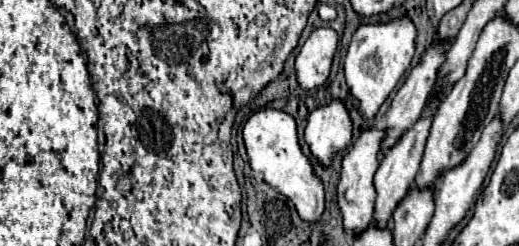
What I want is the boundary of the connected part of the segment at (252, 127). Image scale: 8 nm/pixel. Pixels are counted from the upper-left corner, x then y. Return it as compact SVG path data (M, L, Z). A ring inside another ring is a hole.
M263 108L249 116L243 126L243 140L253 172L259 172L263 180L277 192L287 196L303 222L317 224L325 212L325 190L321 178L315 174L311 160L303 154L297 136L297 122L285 110Z

